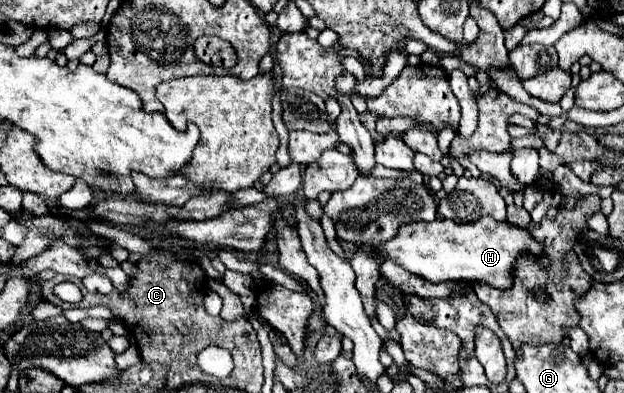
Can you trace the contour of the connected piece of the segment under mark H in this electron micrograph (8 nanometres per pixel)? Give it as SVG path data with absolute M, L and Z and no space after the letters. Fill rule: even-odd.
M481 217L471 223L455 223L451 219L435 219L431 223L411 221L397 229L397 235L385 243L373 247L375 259L389 259L399 267L415 273L431 283L445 281L481 281L497 289L509 289L513 283L513 265L521 251L529 251L541 259L541 265L549 267L549 259L541 255L539 245L525 229L497 223L493 217Z

